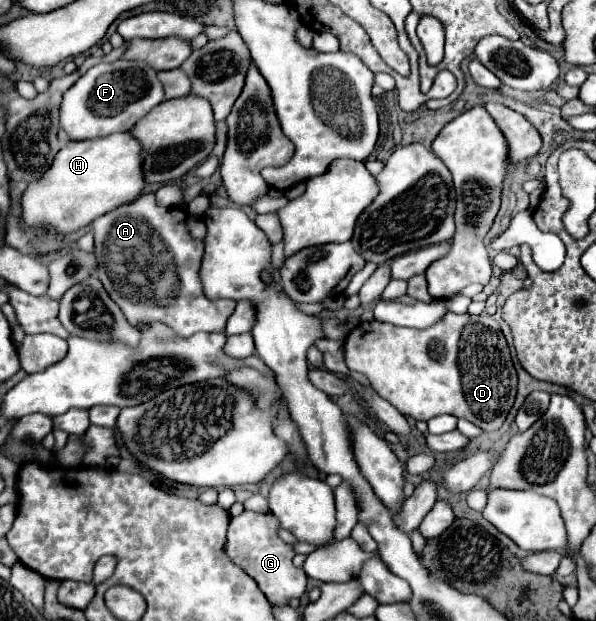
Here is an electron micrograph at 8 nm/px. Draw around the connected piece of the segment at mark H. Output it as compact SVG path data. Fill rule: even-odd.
M127 132L97 140L69 142L57 152L49 172L45 172L41 180L33 180L21 194L21 226L25 230L53 228L63 236L85 228L109 210L135 200L145 188L139 154L141 146Z

